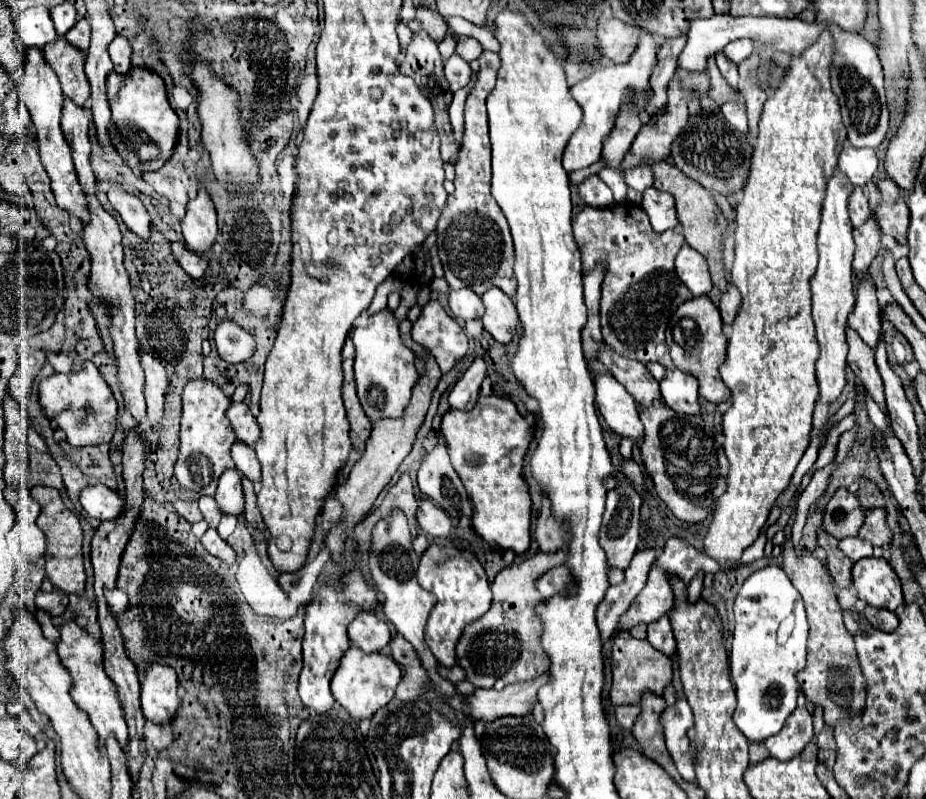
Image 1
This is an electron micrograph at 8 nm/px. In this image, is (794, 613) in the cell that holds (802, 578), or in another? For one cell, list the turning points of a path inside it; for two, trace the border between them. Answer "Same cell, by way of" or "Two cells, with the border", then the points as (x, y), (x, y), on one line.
Two cells, with the border (779, 562), (804, 601), (807, 623), (809, 624), (805, 667)

